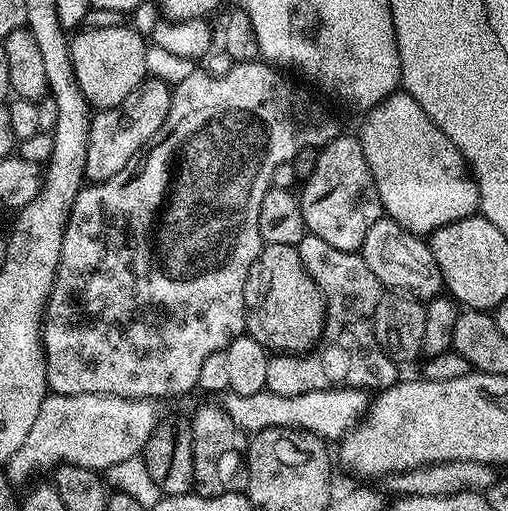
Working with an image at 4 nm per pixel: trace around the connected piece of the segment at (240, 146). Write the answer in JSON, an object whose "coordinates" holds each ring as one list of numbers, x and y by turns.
{"coordinates":[[251,62,249,64,234,64,230,66,223,76,209,76,206,72,190,72,177,85,172,88,172,97,170,99,170,113,160,126,160,130,153,136,150,143,146,145,143,151,138,152,120,174,112,174,112,178,99,180,97,182,87,183,78,192,76,202,70,211,70,217,64,230,64,242,60,246,60,262,58,263,58,273,54,279,54,285,50,291,50,298,46,301,46,314,42,326,42,346,46,349,46,383,51,393,60,396,75,396,76,394,100,394,101,396,119,396,120,398,132,398,133,400,148,400,159,398,158,396,182,396,185,392,195,391,198,388,198,379,200,370,204,367,204,362,212,354,226,351,226,347,238,336,246,332,246,303,244,302,244,286,256,258,261,254,264,247,260,234,260,206,264,201,264,196,271,188,271,178,273,170,281,163,293,161,294,155,301,148,321,149,328,142,332,142,340,134,338,124,317,104,314,100,309,100,306,96,298,96,298,92,285,80,283,73,279,69,265,62]]}

